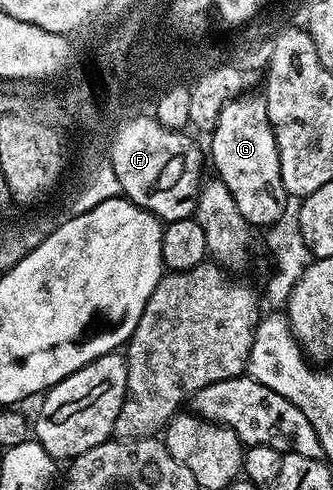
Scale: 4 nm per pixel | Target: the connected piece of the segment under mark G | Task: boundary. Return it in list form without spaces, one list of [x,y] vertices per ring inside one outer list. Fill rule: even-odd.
[[[255,94],[236,96],[234,100],[229,100],[224,104],[215,123],[215,130],[209,136],[209,140],[211,140],[209,160],[210,163],[211,160],[215,163],[214,175],[228,187],[234,202],[237,202],[237,210],[247,220],[248,225],[263,224],[262,226],[270,226],[281,217],[284,201],[287,200],[288,195],[281,182],[279,151],[269,122],[266,99],[262,95],[251,95]]]

